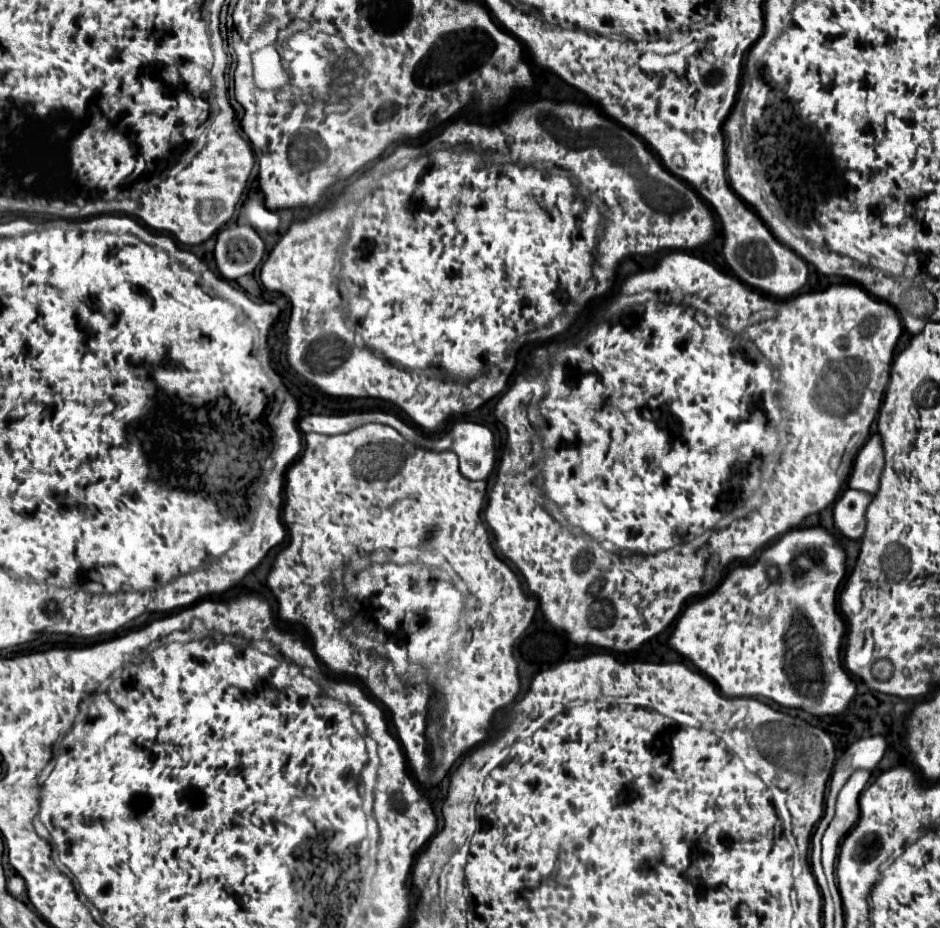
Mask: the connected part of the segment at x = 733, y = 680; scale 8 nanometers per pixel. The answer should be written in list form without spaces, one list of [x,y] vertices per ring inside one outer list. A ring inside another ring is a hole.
[[[814,526],[814,528],[796,528],[794,532],[786,532],[786,536],[782,536],[778,542],[774,542],[770,548],[766,548],[764,552],[762,552],[762,556],[758,558],[758,562],[754,564],[754,566],[738,566],[738,568],[734,568],[726,578],[724,578],[724,582],[716,588],[716,592],[712,592],[712,594],[708,594],[708,596],[702,596],[702,598],[696,598],[696,600],[692,600],[686,608],[684,608],[684,612],[682,612],[682,620],[678,618],[678,622],[676,622],[676,630],[674,630],[674,634],[672,634],[672,638],[668,640],[668,644],[670,644],[670,648],[674,648],[678,654],[682,654],[684,658],[688,658],[704,676],[708,676],[710,680],[714,680],[716,684],[718,684],[718,688],[726,694],[726,696],[764,696],[764,698],[770,698],[770,700],[774,700],[774,702],[778,702],[780,706],[786,706],[786,708],[802,708],[802,710],[806,710],[808,714],[814,714],[814,716],[836,716],[836,714],[842,714],[846,708],[848,708],[848,704],[852,702],[852,698],[854,698],[854,694],[856,694],[856,682],[848,676],[848,672],[846,670],[842,670],[842,662],[840,662],[840,644],[842,644],[842,638],[844,638],[844,634],[846,634],[846,626],[844,626],[844,620],[840,618],[840,614],[838,614],[838,610],[836,610],[836,590],[838,590],[838,584],[840,584],[840,580],[844,578],[844,560],[846,560],[846,554],[844,554],[844,550],[840,548],[840,544],[838,544],[838,540],[836,540],[836,536],[832,536],[832,534],[828,534],[824,528],[820,528],[820,526]],[[820,660],[822,662],[832,662],[832,664],[822,664],[822,690],[820,690],[820,696],[818,698],[814,698],[814,696],[808,696],[808,694],[798,694],[798,690],[794,688],[794,684],[788,680],[788,674],[790,674],[790,678],[792,680],[800,680],[800,684],[798,684],[798,688],[820,688]]]

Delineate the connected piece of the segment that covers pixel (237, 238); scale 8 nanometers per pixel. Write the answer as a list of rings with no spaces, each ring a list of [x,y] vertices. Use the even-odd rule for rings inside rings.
[[[230,224],[228,228],[220,230],[216,236],[216,248],[214,248],[214,259],[219,274],[226,280],[238,280],[244,274],[252,274],[254,268],[262,262],[264,256],[264,242],[250,226],[238,226]]]

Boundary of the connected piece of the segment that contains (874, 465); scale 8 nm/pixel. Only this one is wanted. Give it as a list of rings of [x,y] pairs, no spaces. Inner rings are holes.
[[[874,434],[856,456],[848,486],[866,494],[874,494],[878,490],[880,472],[882,472],[882,446],[878,434]]]

